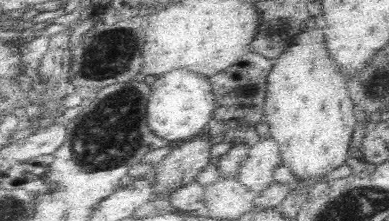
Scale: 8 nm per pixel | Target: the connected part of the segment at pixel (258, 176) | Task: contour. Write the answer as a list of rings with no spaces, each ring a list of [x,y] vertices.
[[[263,129],[260,139],[249,148],[248,158],[241,164],[239,182],[259,193],[272,182],[276,168],[281,165],[282,155],[278,141]]]

